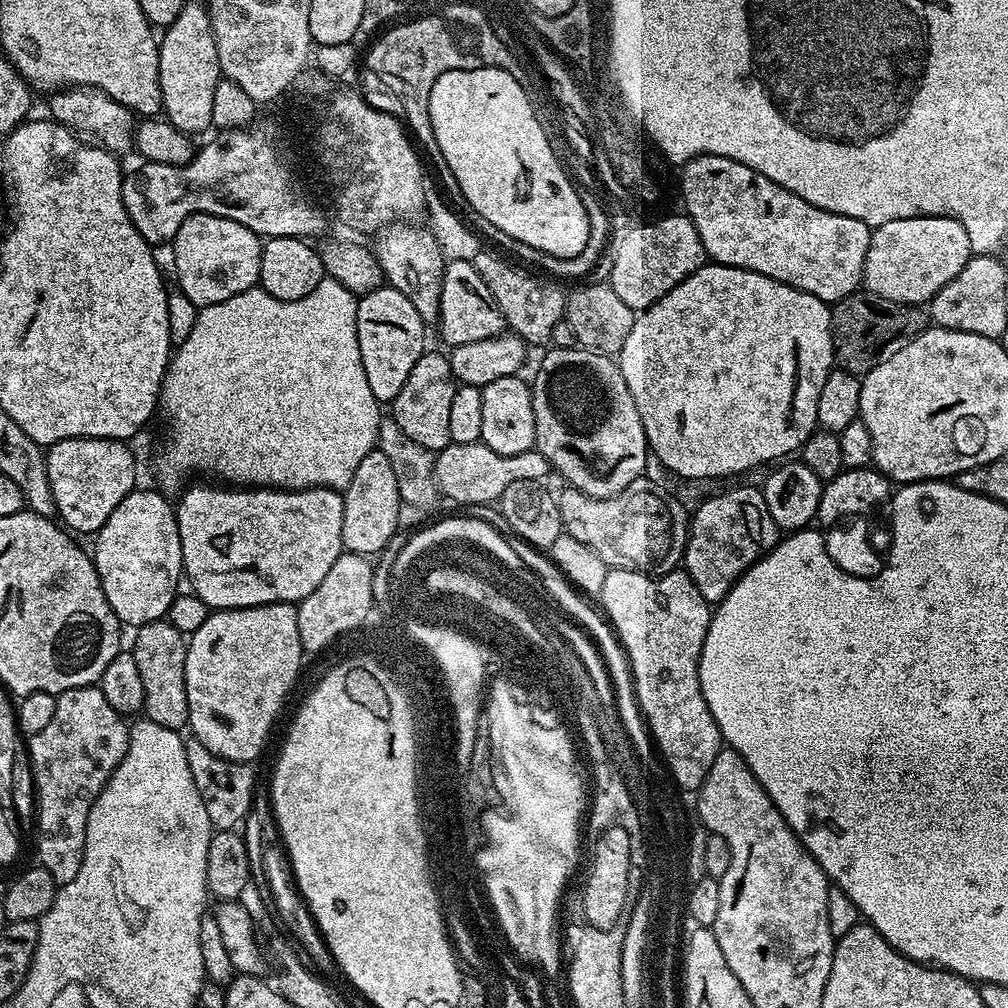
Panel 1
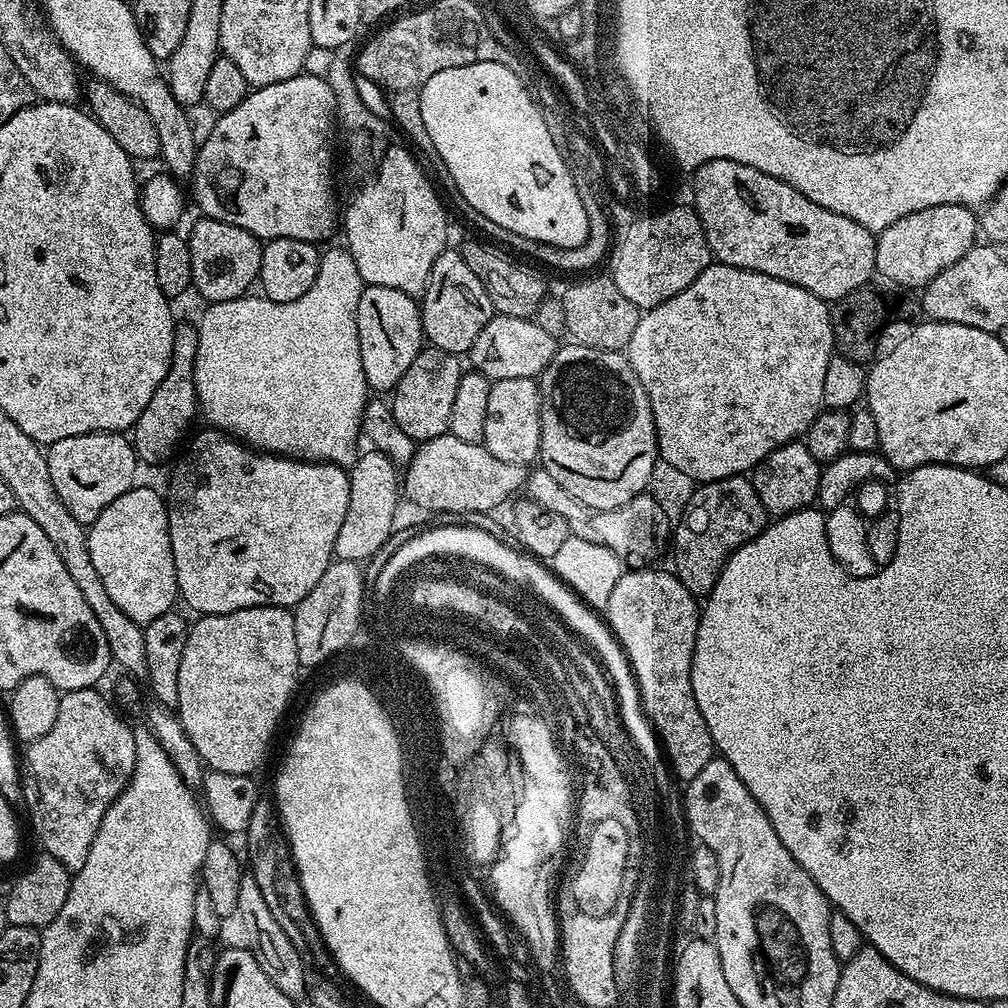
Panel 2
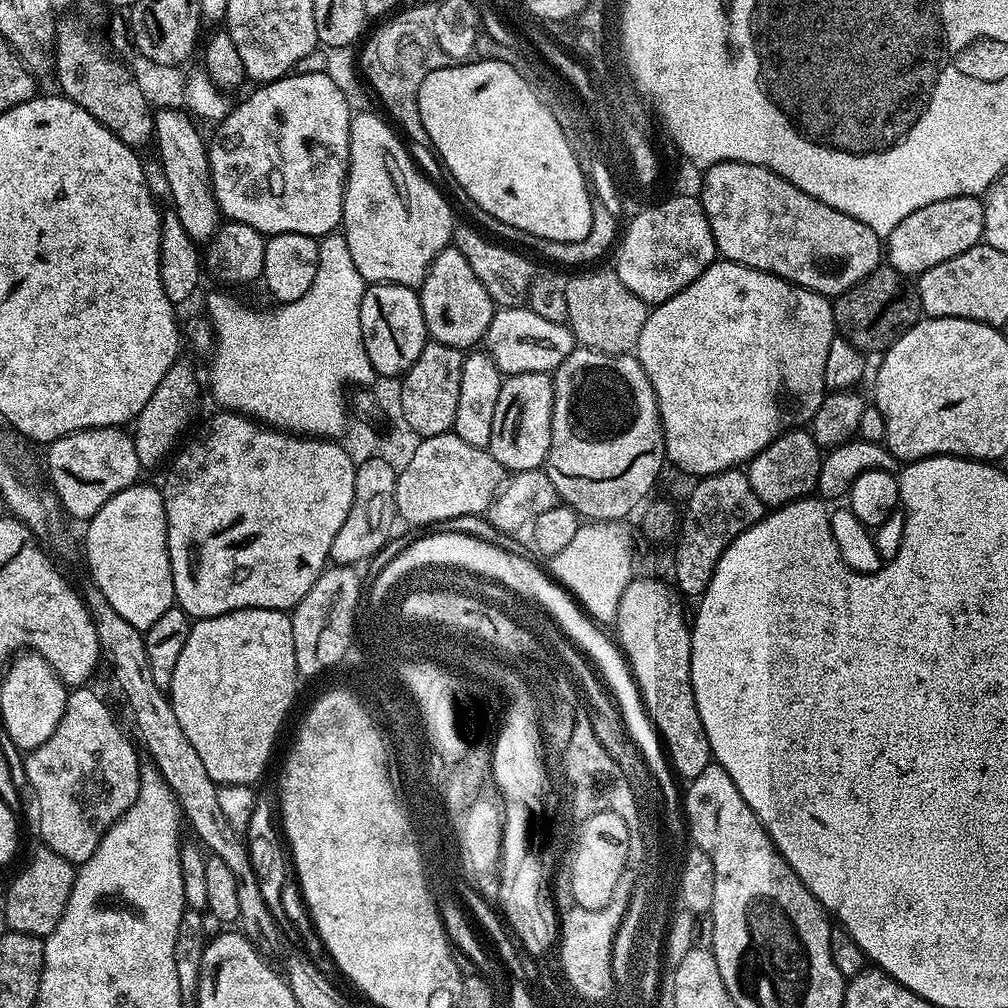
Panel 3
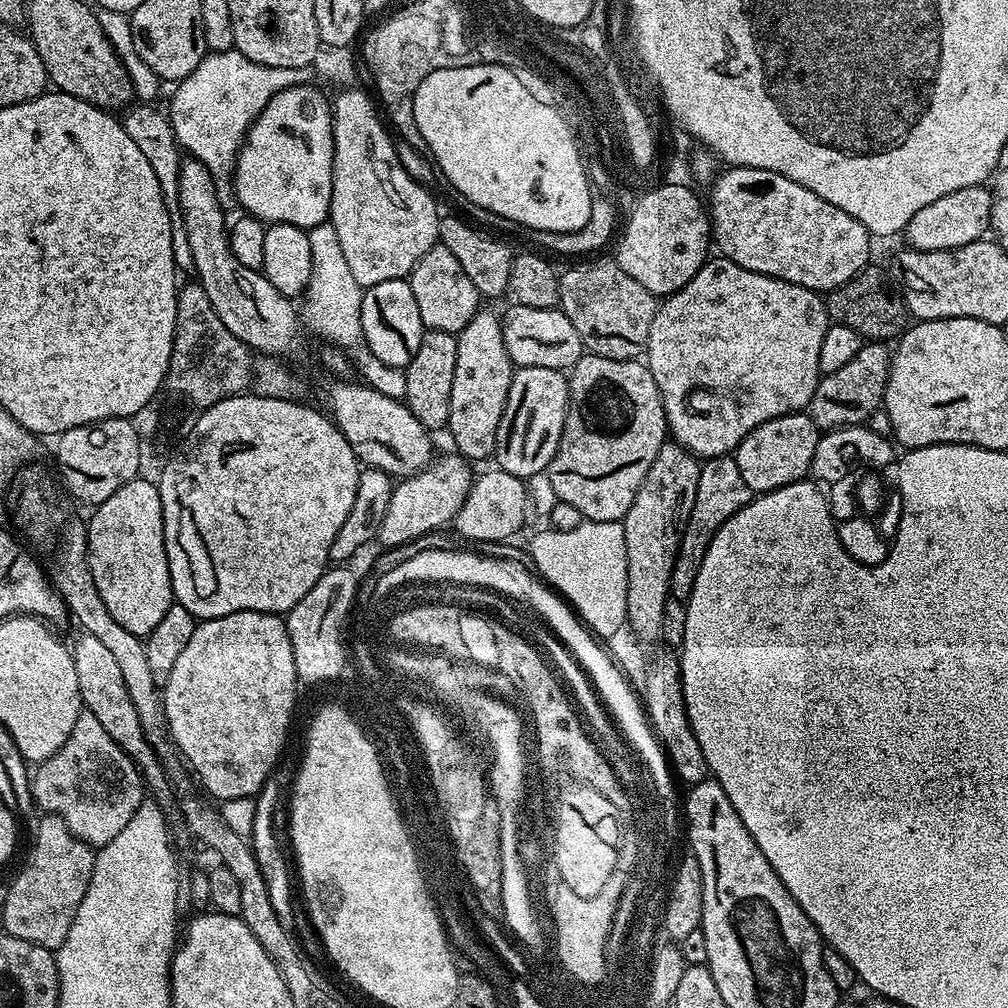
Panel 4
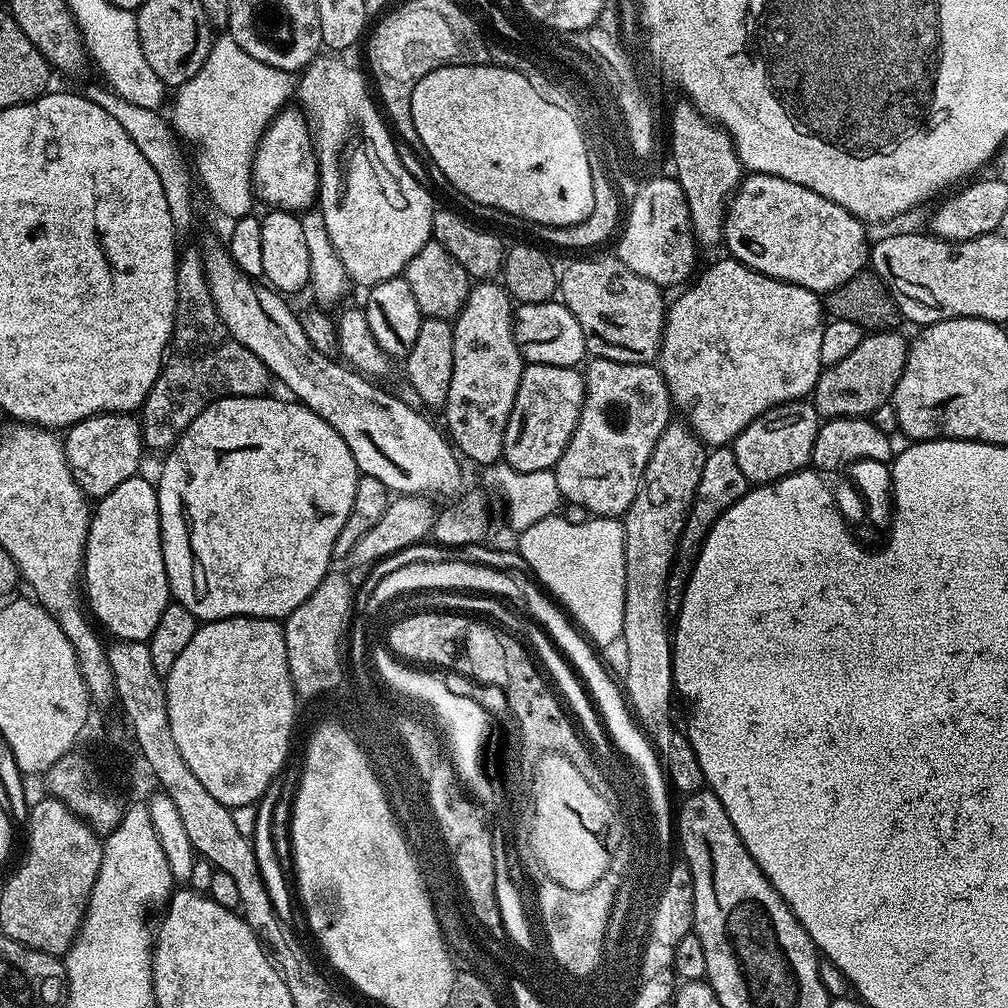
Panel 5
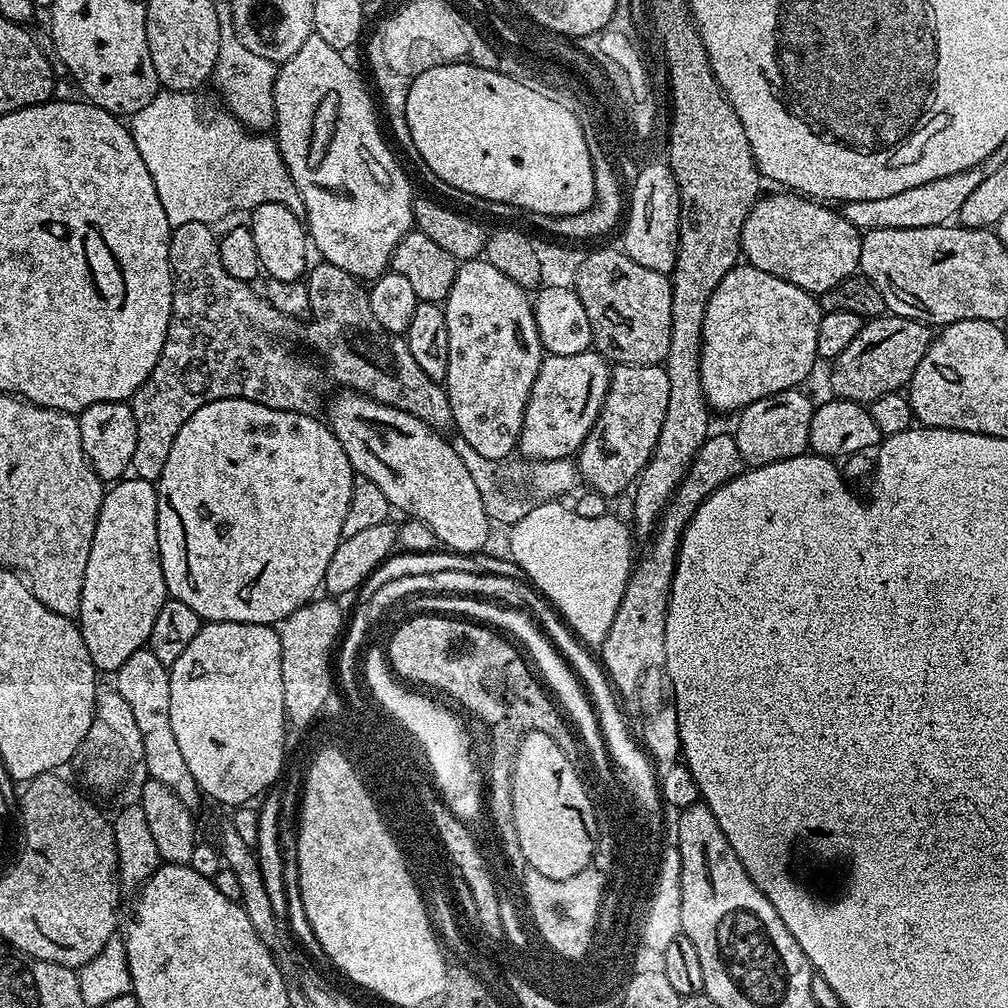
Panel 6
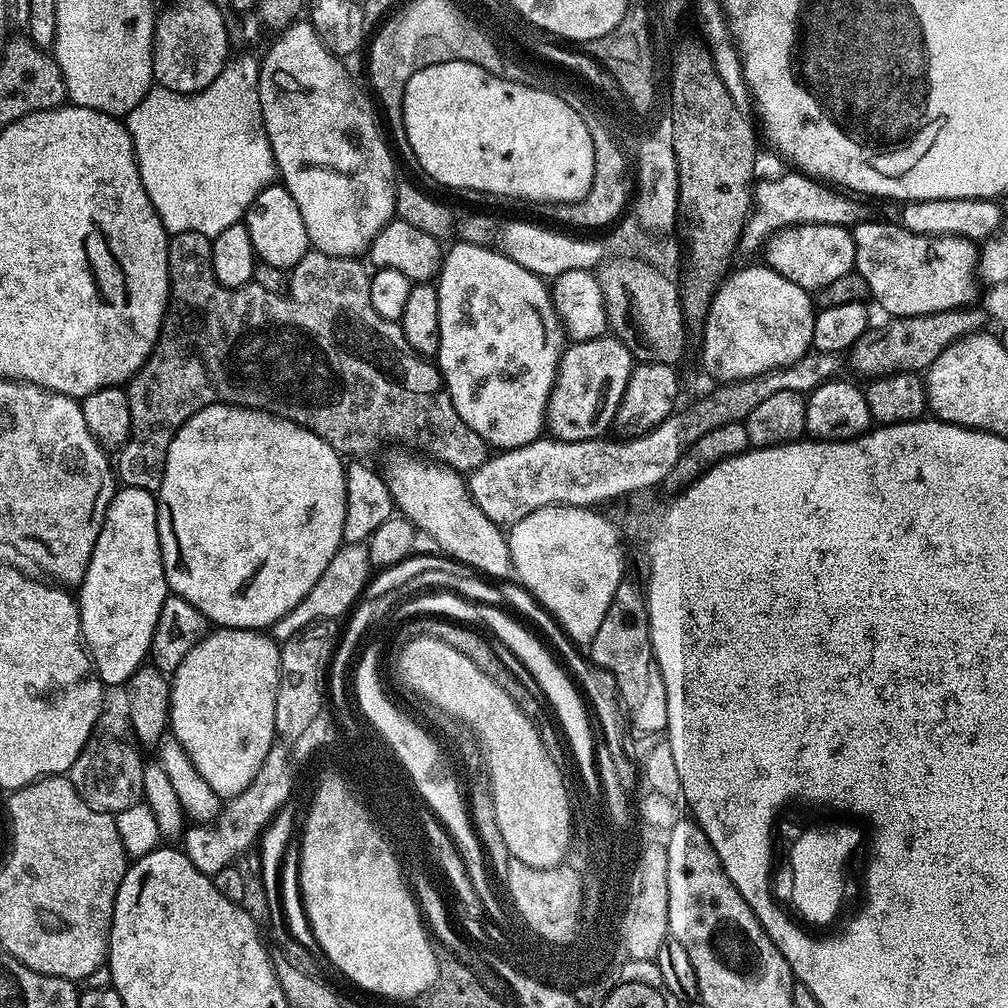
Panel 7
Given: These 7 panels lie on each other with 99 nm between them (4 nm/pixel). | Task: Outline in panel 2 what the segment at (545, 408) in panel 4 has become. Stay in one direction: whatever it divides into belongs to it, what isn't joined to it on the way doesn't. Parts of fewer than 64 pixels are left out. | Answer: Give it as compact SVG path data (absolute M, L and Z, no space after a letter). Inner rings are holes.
M502 378L495 381L490 390L490 399L486 406L486 430L484 447L498 458L498 462L514 462L531 465L540 454L540 386L533 378Z

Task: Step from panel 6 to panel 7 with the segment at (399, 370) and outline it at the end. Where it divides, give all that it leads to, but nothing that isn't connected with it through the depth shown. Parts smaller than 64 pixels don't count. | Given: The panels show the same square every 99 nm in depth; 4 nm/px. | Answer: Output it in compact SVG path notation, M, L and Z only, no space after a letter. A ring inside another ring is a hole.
M177 232L175 235L169 239L168 242L168 310L164 314L164 325L160 328L160 336L156 339L156 344L152 348L152 353L148 355L148 361L138 369L136 375L128 381L126 385L126 391L128 394L128 401L130 402L130 434L128 435L128 442L124 445L123 448L119 449L118 456L120 456L120 464L118 460L118 480L121 485L130 487L130 488L141 488L147 492L155 493L159 489L160 483L162 482L162 474L164 473L164 467L166 466L166 454L168 453L168 447L170 442L174 438L176 431L182 427L186 421L191 418L194 414L198 414L198 410L202 410L206 406L211 404L236 404L240 408L257 408L263 412L273 412L276 416L281 416L286 418L290 422L294 422L298 426L302 426L306 430L310 430L314 434L318 434L318 438L322 438L328 443L328 445L333 448L334 451L343 454L348 458L356 458L359 452L364 452L372 444L372 439L375 436L400 436L402 438L410 438L415 440L415 442L427 448L427 455L429 457L435 458L439 463L447 464L450 468L455 468L457 472L461 474L471 474L475 468L482 466L482 462L487 460L490 455L490 449L487 444L484 443L482 438L478 438L478 434L474 434L474 430L470 430L470 426L466 426L466 422L462 422L462 418L458 418L458 410L454 410L454 402L450 398L448 389L444 386L444 378L440 375L440 369L435 363L428 361L425 357L418 355L418 353L413 350L413 347L410 346L410 342L406 341L405 332L401 329L400 324L395 320L384 319L378 310L375 310L373 303L370 299L370 280L371 275L368 270L360 264L361 261L354 259L353 257L342 257L342 256L332 256L328 254L322 254L316 249L311 249L306 255L299 260L293 269L291 269L290 277L288 280L288 296L284 294L271 293L270 290L264 290L262 286L251 283L241 288L227 288L222 286L218 282L218 278L214 278L214 266L212 265L212 242L209 236L202 234L201 232Z

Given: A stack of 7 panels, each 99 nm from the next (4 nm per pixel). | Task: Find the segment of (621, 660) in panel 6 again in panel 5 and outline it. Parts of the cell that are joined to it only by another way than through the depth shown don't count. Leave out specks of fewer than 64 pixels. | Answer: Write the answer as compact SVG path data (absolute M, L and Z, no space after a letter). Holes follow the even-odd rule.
M713 447L706 458L706 466L702 466L702 478L698 478L698 490L692 499L692 505L680 535L680 544L676 548L676 560L670 571L673 581L683 581L687 577L692 570L696 553L699 552L701 544L708 537L708 532L714 526L716 519L730 506L739 504L740 499L749 495L749 492L748 479L746 474L742 474L742 470L738 466L738 458L734 458L731 447Z

